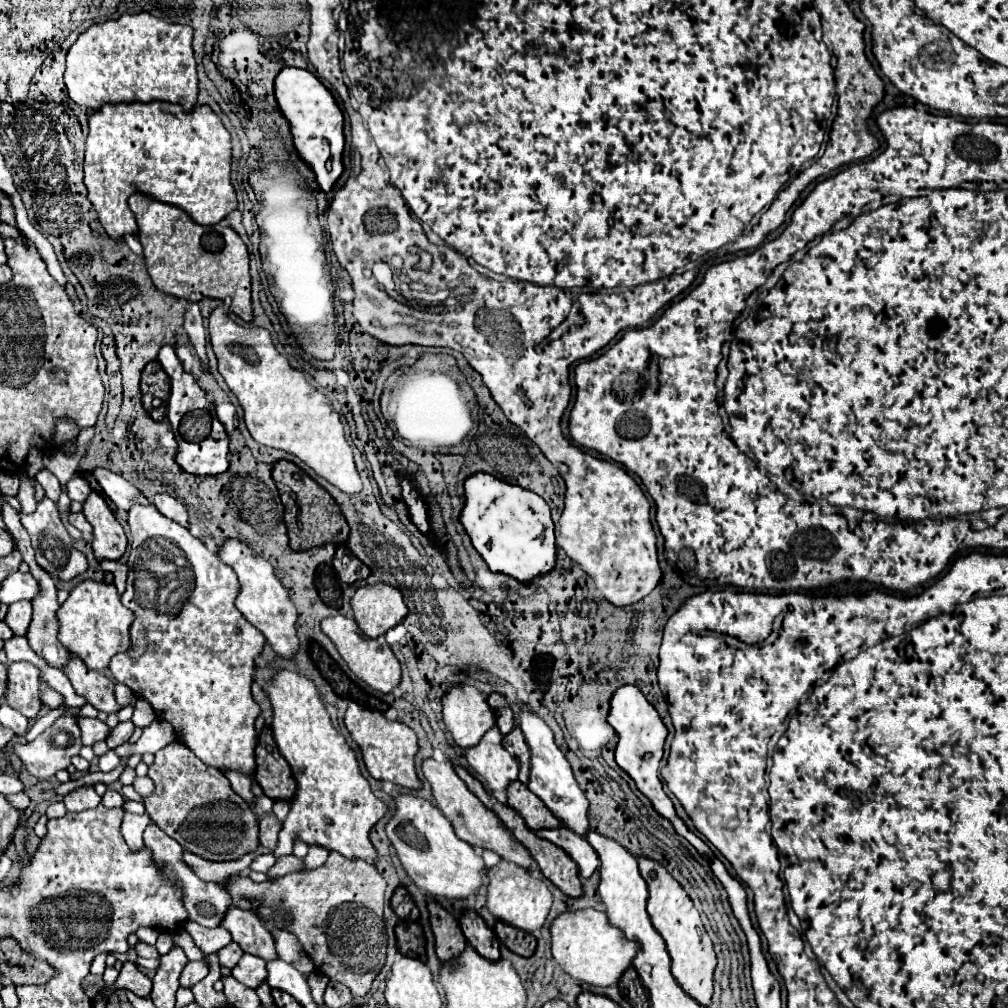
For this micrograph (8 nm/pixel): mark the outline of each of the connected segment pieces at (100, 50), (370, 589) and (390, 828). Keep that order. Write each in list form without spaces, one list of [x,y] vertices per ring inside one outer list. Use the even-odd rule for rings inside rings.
[[[148,12],[140,14],[124,14],[118,20],[108,20],[104,24],[94,24],[86,32],[80,34],[80,38],[74,42],[66,56],[66,74],[64,82],[68,88],[70,98],[88,108],[90,112],[96,112],[102,108],[102,104],[116,104],[116,102],[170,102],[180,104],[186,112],[190,112],[196,106],[198,96],[198,76],[196,76],[196,60],[192,50],[192,34],[194,30],[190,26],[180,24],[168,24],[156,16],[150,16]]]
[[[364,584],[352,598],[352,610],[358,626],[370,638],[386,634],[408,614],[408,606],[396,586]]]
[[[402,794],[396,798],[396,814],[386,826],[386,834],[396,848],[396,854],[414,880],[414,884],[434,898],[450,898],[450,900],[466,900],[468,896],[476,896],[484,884],[482,856],[464,840],[454,834],[450,820],[428,800],[422,800],[412,794]]]

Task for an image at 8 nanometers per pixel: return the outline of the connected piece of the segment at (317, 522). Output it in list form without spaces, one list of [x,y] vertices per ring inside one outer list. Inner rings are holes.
[[[280,460],[272,466],[272,478],[280,490],[280,498],[284,508],[284,522],[288,528],[288,538],[290,538],[290,546],[294,550],[308,550],[308,548],[316,548],[316,546],[324,546],[324,544],[346,544],[350,528],[338,508],[338,504],[332,500],[332,496],[318,486],[302,468],[298,468],[292,462]]]

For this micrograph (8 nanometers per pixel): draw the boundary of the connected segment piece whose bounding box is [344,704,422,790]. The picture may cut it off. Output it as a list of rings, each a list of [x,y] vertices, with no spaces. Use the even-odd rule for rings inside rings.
[[[358,704],[348,706],[344,722],[346,722],[346,728],[350,730],[354,742],[360,746],[360,750],[364,754],[364,764],[372,778],[388,780],[388,782],[404,786],[408,790],[422,788],[422,782],[416,774],[416,764],[414,764],[414,758],[418,754],[418,740],[416,740],[416,734],[412,728],[408,728],[402,722],[388,720],[384,714],[380,714],[376,710],[360,708]]]

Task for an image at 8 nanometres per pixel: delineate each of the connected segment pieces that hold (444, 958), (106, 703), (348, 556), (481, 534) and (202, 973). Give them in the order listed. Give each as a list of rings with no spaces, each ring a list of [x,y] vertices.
[[[428,898],[428,910],[430,910],[432,932],[436,938],[436,954],[440,962],[452,962],[464,952],[466,938],[454,916],[446,912],[442,906],[438,906],[432,898]]]
[[[70,656],[64,674],[70,678],[76,694],[84,696],[96,710],[108,714],[120,710],[120,704],[114,698],[114,682],[106,674],[86,668],[84,662],[76,656]]]
[[[340,546],[340,548],[336,550],[334,568],[338,570],[340,578],[342,578],[344,582],[348,582],[348,584],[354,584],[354,582],[358,580],[358,578],[356,578],[356,574],[352,574],[352,570],[358,570],[356,562],[358,562],[358,558],[356,558],[356,556],[352,556],[352,552],[348,552],[348,548],[346,548],[346,546]]]
[[[482,472],[470,476],[464,482],[464,488],[466,506],[460,522],[492,572],[502,572],[522,584],[530,584],[534,578],[552,572],[556,564],[554,524],[550,506],[538,494]]]
[[[200,960],[200,962],[188,962],[186,968],[182,970],[182,976],[180,976],[180,984],[182,986],[194,986],[196,982],[204,980],[208,974],[208,966]]]

